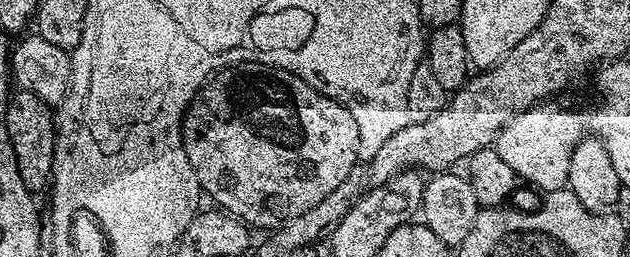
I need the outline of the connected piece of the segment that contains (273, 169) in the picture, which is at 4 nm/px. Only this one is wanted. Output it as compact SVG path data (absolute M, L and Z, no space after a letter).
M232 63L212 74L191 94L190 100L192 102L187 102L184 119L180 123L180 139L184 142L186 159L194 171L201 190L207 196L209 193L220 204L217 206L223 212L233 217L239 217L249 227L257 225L260 229L279 230L280 226L287 225L298 215L310 211L310 207L314 207L314 203L322 203L322 199L326 199L326 195L330 195L330 191L334 191L334 187L338 187L342 183L342 179L346 179L346 175L350 175L350 171L357 168L360 161L358 123L354 123L354 115L350 111L346 111L346 107L339 101L332 101L330 98L324 97L314 87L310 87L303 77L295 77L293 73L285 69L274 69L270 65Z

